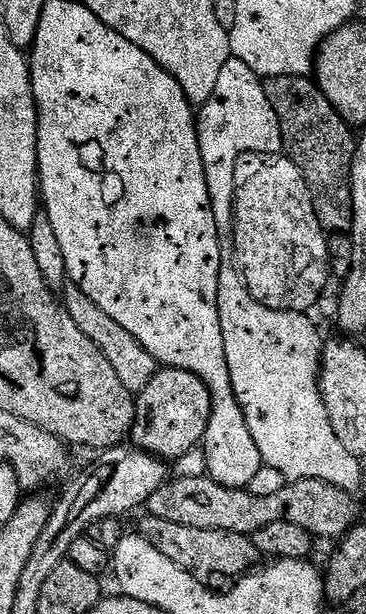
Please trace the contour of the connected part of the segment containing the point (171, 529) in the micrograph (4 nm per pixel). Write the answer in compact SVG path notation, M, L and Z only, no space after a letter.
M145 515L138 528L139 535L146 538L160 553L166 554L174 566L193 574L213 572L216 576L239 578L255 569L261 563L260 552L254 546L252 537L234 534L230 530L198 530L198 526L178 526L178 522L166 522L166 518Z

